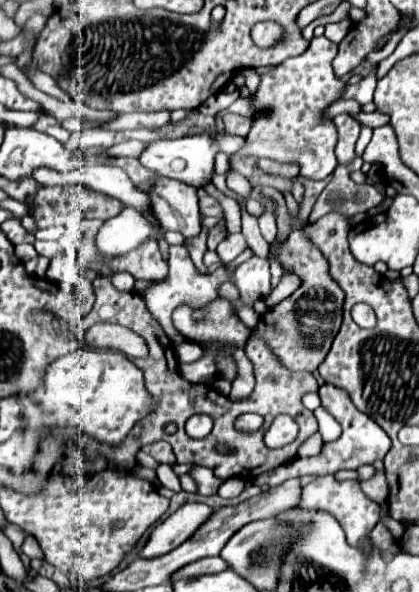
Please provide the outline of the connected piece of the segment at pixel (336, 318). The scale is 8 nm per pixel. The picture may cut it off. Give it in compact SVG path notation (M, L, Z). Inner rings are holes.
M294 230L286 242L271 246L270 254L277 256L284 269L294 269L300 278L300 288L280 304L272 306L270 312L262 316L254 332L270 344L282 364L292 370L314 372L328 354L332 340L342 324L342 306L346 298L344 290L330 276L330 264L326 256L306 236L304 230Z

